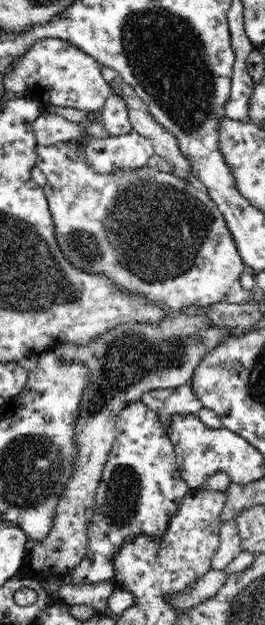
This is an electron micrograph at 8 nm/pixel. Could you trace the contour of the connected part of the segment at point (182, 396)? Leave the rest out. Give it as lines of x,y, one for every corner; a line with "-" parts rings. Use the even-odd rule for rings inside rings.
190,383
178,386
176,389
157,389
148,392
140,400
157,412
165,424
168,416
172,414
197,414
203,407
193,393

